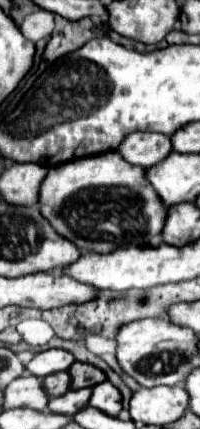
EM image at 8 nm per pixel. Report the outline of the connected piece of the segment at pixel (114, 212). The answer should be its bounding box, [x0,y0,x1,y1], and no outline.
[40,151,166,253]

